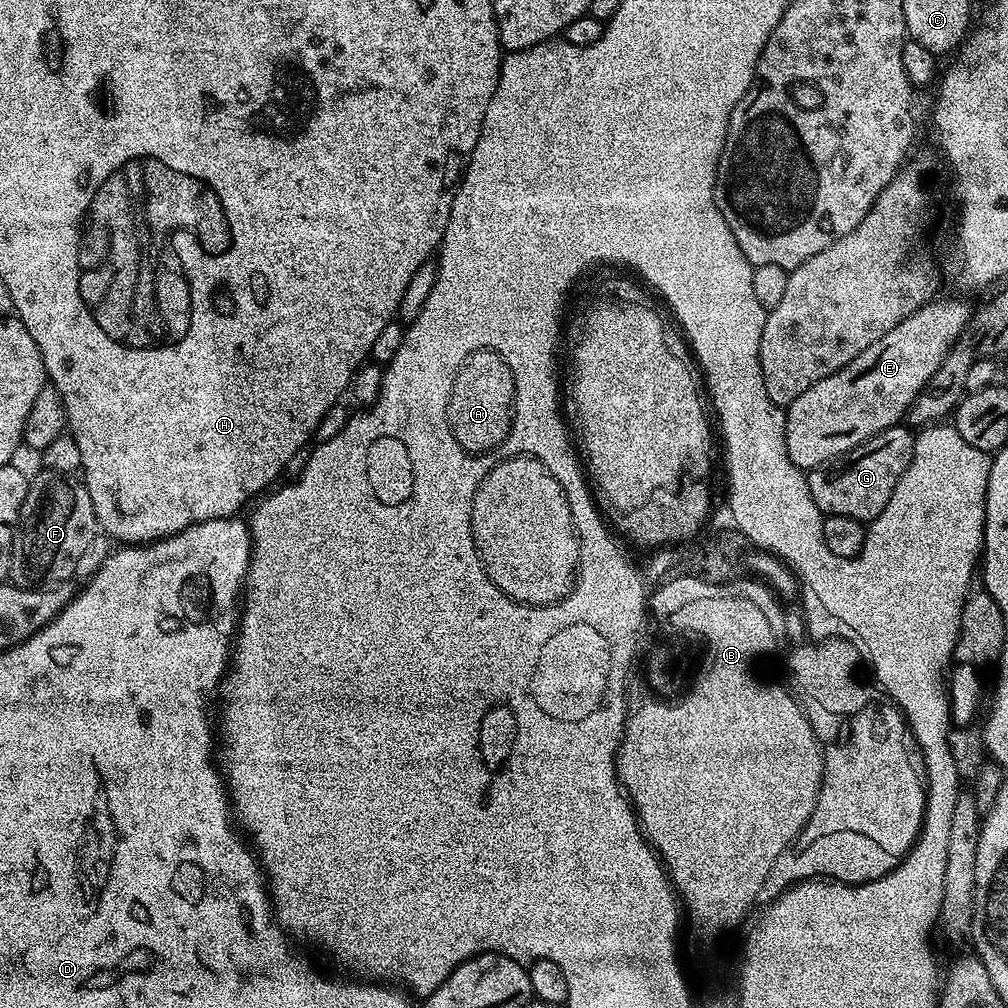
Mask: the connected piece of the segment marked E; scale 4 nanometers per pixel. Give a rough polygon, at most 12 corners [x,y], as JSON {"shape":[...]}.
{"shape":[[933,299],[786,408],[794,466],[907,417],[970,308]]}

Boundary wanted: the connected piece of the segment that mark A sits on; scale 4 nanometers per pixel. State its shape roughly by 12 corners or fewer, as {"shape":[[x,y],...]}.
{"shape":[[498,352],[458,370],[448,426],[492,454],[512,429],[516,387]]}

